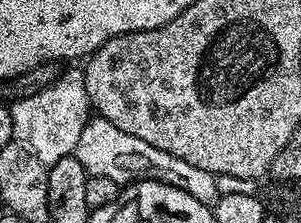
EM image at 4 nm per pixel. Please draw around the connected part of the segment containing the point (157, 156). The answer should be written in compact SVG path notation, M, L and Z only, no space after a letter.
M92 115L85 130L81 130L81 139L75 147L74 156L85 166L88 176L113 178L120 186L126 186L136 180L160 180L166 184L185 190L185 194L193 194L197 202L213 206L220 198L218 179L209 170L197 170L197 166L189 166L189 162L181 162L181 158L173 158L173 154L165 154L165 150L157 150L157 146L149 146L149 142L141 142L141 138L133 138L133 134L125 134L125 130L117 130L113 122L104 116Z

